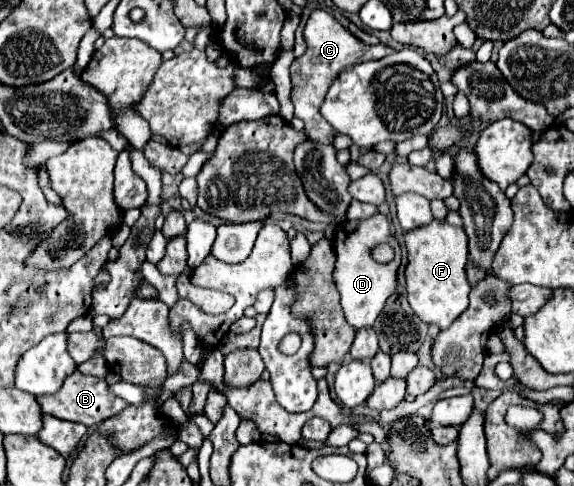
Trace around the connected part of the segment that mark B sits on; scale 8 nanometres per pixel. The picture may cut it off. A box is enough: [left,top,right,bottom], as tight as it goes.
[38,370,128,428]

